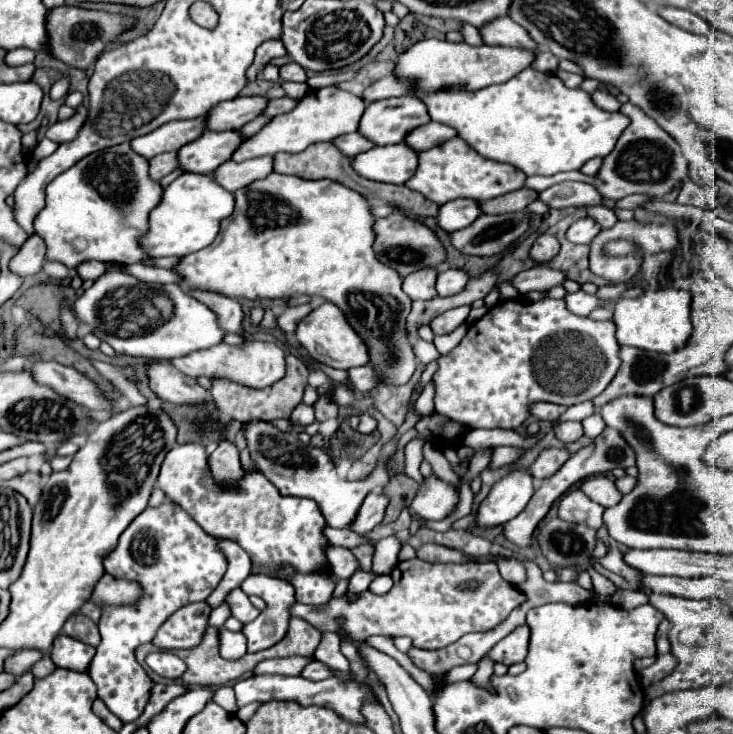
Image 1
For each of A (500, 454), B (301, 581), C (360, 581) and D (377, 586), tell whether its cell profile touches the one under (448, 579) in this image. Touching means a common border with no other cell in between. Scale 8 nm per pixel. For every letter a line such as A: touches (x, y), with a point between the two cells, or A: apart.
A: apart
B: touches (313, 605)
C: touches (357, 594)
D: touches (385, 592)

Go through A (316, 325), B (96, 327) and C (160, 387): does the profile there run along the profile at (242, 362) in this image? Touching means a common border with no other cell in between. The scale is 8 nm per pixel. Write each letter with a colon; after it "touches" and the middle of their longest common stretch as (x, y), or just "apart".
A: apart
B: touches (195, 350)
C: touches (180, 371)

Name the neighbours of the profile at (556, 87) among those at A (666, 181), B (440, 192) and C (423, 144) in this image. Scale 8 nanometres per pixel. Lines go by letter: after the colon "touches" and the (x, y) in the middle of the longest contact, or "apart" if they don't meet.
A: touches (620, 133)
B: touches (489, 158)
C: touches (447, 125)

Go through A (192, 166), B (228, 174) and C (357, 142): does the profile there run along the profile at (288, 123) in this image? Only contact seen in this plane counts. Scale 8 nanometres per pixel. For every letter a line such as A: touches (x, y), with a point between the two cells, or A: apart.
A: touches (237, 146)
B: touches (250, 158)
C: touches (343, 134)

